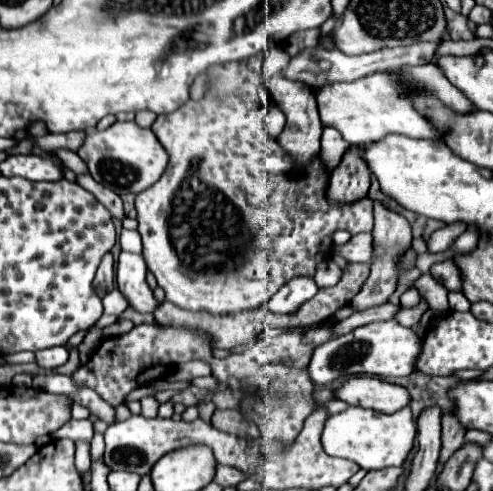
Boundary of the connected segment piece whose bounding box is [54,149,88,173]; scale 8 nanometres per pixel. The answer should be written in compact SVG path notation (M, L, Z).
M56 149L54 155L56 155L68 169L72 169L74 173L88 173L88 171L86 171L86 163L84 163L74 151L70 151L70 149Z

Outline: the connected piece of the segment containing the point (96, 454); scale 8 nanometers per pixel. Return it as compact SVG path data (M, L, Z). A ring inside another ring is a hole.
M94 433L92 437L92 459L102 459L104 455L104 436L102 433Z

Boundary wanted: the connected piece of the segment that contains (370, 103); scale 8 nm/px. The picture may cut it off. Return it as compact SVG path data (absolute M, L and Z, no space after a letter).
M426 63L418 67L404 65L394 71L380 71L352 83L326 85L316 91L318 113L322 123L338 129L350 145L376 143L382 141L386 135L406 135L412 139L444 141L444 133L436 129L434 123L414 107L412 95L416 93L416 89L420 89L420 93L430 93L454 113L466 115L476 109L474 103L448 81L444 71L436 63Z

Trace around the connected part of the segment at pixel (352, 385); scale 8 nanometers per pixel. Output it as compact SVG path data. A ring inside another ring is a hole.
M352 377L346 379L338 389L336 397L350 405L374 409L380 413L396 413L410 405L410 393L402 385L388 383L378 377Z

